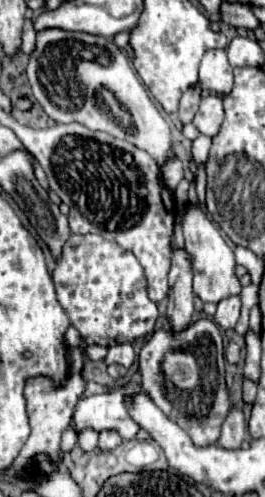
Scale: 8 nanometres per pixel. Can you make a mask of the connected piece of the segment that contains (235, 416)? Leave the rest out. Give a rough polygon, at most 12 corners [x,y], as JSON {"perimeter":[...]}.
{"perimeter":[[231,408],[219,446],[239,450],[247,436],[243,412]]}

